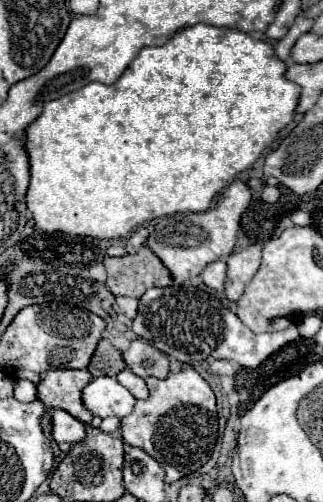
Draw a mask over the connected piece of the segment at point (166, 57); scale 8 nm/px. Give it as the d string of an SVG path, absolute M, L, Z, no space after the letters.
M193 25L185 27L175 37L161 47L143 47L139 55L129 63L125 73L119 77L113 85L103 83L87 83L79 91L67 93L59 99L53 99L45 103L43 113L39 119L35 119L27 127L27 151L29 151L29 165L31 165L31 185L27 191L27 209L31 211L35 225L47 233L61 231L67 235L85 235L85 237L97 237L97 239L119 239L131 233L135 227L143 225L145 221L175 215L183 211L201 213L207 211L211 205L211 199L225 189L235 175L249 169L265 149L269 149L279 133L293 123L295 109L299 101L299 85L285 79L287 65L275 55L275 45L269 41L259 41L247 35L245 31L229 29L229 27L213 27L213 25Z

